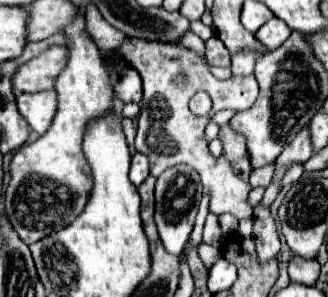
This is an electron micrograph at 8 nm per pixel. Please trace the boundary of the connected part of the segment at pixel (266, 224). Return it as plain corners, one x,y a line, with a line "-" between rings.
255,206
253,212
253,240
257,246
259,260
269,260
279,254
279,232
269,206

